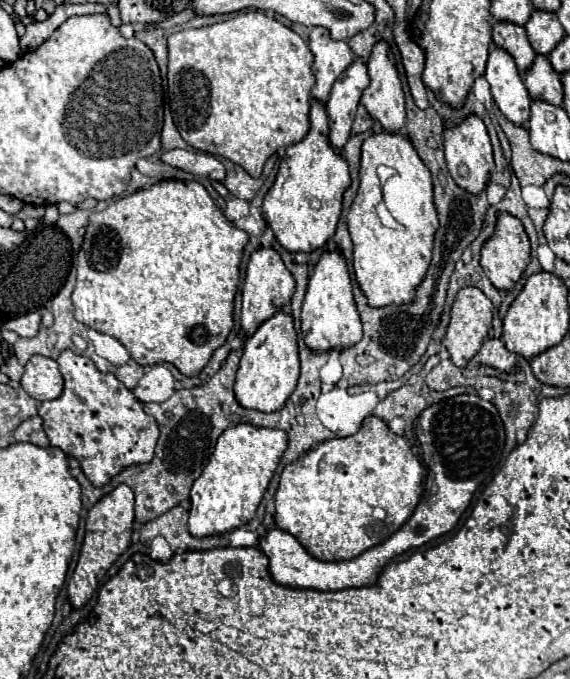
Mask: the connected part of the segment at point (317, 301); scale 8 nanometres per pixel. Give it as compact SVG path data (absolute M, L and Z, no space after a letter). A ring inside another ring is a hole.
M332 250L322 254L320 262L314 266L306 298L302 304L302 320L300 320L304 342L312 352L328 352L332 348L350 348L362 338L362 322L354 304L352 282L346 268L346 260L340 252Z

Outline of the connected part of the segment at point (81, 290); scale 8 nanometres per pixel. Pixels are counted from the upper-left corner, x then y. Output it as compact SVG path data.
M180 180L156 182L150 188L138 190L130 196L124 196L124 198L108 204L104 210L94 212L90 216L86 238L78 252L78 278L76 278L76 288L72 292L74 316L78 322L86 324L88 328L94 328L102 334L114 336L138 364L152 366L152 364L168 362L168 364L174 364L184 376L196 376L208 364L212 352L226 342L226 338L234 326L234 318L232 318L234 316L234 294L236 294L238 280L240 280L238 266L240 266L246 242L248 242L248 234L244 230L238 230L232 222L226 220L226 216L214 204L214 200L210 198L210 194L206 192L206 188L202 184L180 182Z

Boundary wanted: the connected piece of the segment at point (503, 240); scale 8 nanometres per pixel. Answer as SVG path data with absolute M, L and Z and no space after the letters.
M498 214L498 224L496 224L496 232L494 236L484 244L482 248L482 268L488 276L488 280L496 286L496 290L512 290L512 286L520 280L520 276L524 274L526 266L530 262L530 242L528 236L524 232L524 226L518 218L510 216L510 214Z

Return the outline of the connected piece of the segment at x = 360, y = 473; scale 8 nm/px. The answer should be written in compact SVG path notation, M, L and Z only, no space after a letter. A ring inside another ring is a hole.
M368 416L356 434L326 440L316 450L306 452L282 470L280 486L274 496L274 520L280 530L292 534L314 558L326 562L350 560L366 552L368 548L388 540L410 518L424 492L424 474L426 470L412 454L406 438L394 434L378 416ZM376 506L380 506L382 510L380 514L374 514L372 520L372 508Z

